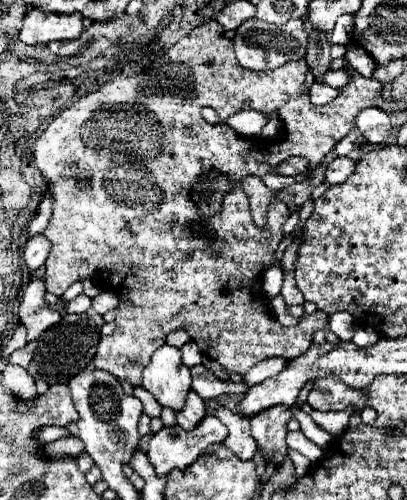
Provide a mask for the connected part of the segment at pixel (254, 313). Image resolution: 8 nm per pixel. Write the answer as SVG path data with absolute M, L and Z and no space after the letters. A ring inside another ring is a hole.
M212 20L193 28L189 32L189 36L181 38L161 58L157 58L153 62L155 66L149 66L149 68L145 68L143 72L139 72L135 76L118 76L115 80L111 80L111 82L105 82L99 90L95 90L95 92L79 98L71 108L63 110L57 118L53 118L49 122L49 126L41 132L41 136L35 140L33 150L31 150L33 164L41 172L41 176L47 178L49 194L53 196L53 214L51 214L51 220L49 220L45 232L43 232L43 236L51 242L51 252L49 252L49 258L45 262L45 268L47 268L47 272L45 272L45 288L47 288L47 292L51 292L55 296L61 296L75 280L95 280L95 282L107 284L109 288L113 288L115 294L119 294L119 308L117 308L117 314L115 314L115 332L111 336L105 336L99 342L97 354L93 358L93 364L95 364L97 370L113 372L113 376L119 382L127 380L131 386L141 386L141 374L143 374L143 369L149 363L153 352L159 346L161 347L165 344L163 343L163 338L166 342L165 336L169 332L179 330L179 328L187 330L187 334L191 336L191 340L195 340L195 344L201 348L201 352L205 356L209 356L211 360L217 360L227 372L237 372L237 374L245 374L249 368L253 368L257 362L261 362L261 360L265 360L269 356L297 358L303 352L307 352L307 348L309 348L309 344L313 340L315 330L325 328L329 324L329 316L325 312L305 314L305 318L297 326L293 326L293 328L281 326L275 320L275 316L271 314L271 310L269 310L269 298L265 296L265 292L261 288L261 282L259 282L259 274L269 264L269 260L273 260L273 252L277 250L277 246L279 246L279 242L283 238L283 224L289 218L289 210L287 210L287 206L283 202L273 200L269 204L269 208L267 208L267 224L265 224L265 228L257 228L255 222L253 222L253 218L251 218L249 200L247 200L247 194L241 188L241 180L245 176L259 176L269 190L281 192L285 186L291 186L291 184L295 184L295 182L299 182L303 178L303 176L281 176L281 174L277 174L275 168L281 162L285 162L291 156L303 156L303 158L309 160L309 166L315 168L335 148L335 144L355 128L355 116L363 108L383 104L381 84L375 78L363 78L361 74L357 74L355 70L351 70L349 66L345 66L353 74L351 82L345 88L341 88L341 94L333 102L329 102L325 106L313 106L309 102L309 94L303 92L305 90L303 58L297 60L297 62L287 62L287 64L283 64L277 70L261 70L261 72L247 70L247 68L239 66L239 62L235 58L235 52L233 52L233 40L227 40L223 36L223 28L218 27L218 25L216 20ZM203 106L211 106L219 114L219 124L209 126L203 120L201 116L201 108ZM241 110L257 110L257 112L275 112L277 110L277 114L283 118L283 122L291 122L291 136L275 138L275 140L237 136L237 132L228 125L227 120L229 116L233 116L233 114L237 114ZM225 176L235 182L235 186L229 192L225 192L225 186L223 186L225 184ZM221 284L229 286L229 290L221 292Z

